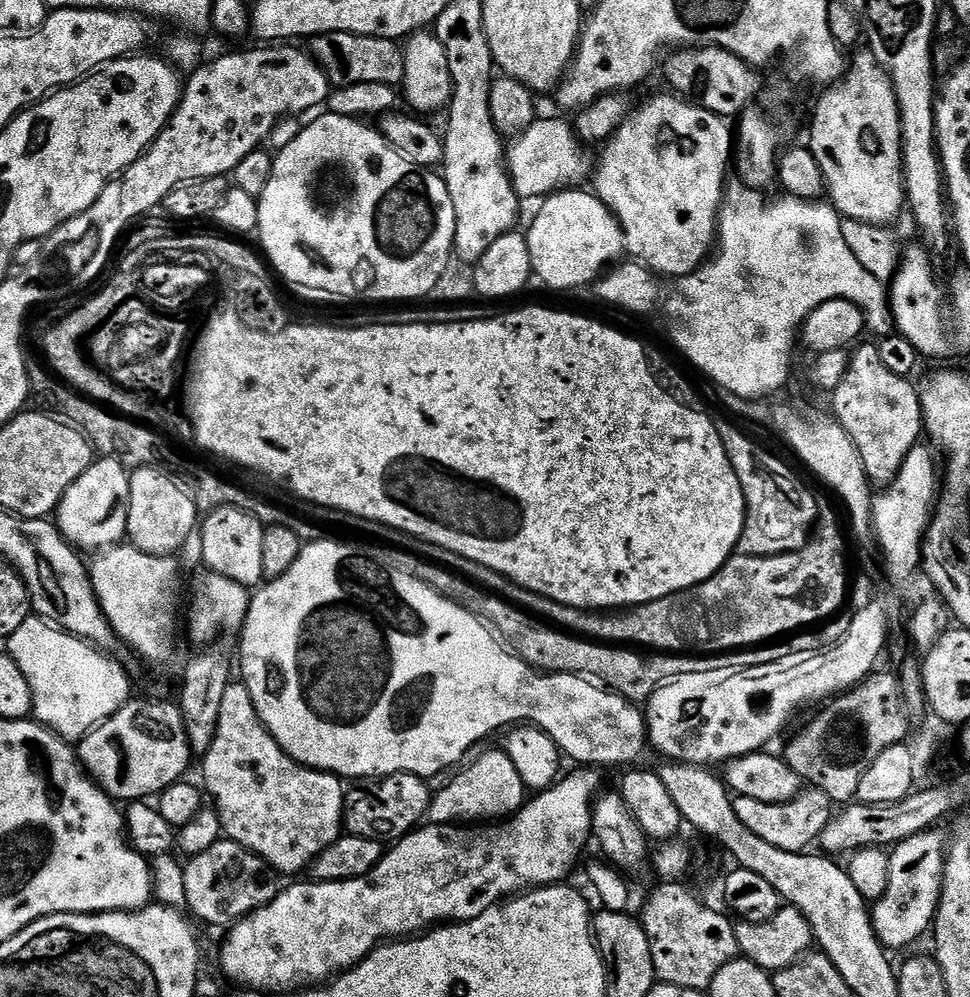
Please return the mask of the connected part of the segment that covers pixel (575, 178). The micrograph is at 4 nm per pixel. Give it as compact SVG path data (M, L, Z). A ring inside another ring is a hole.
M537 118L534 123L519 136L515 137L506 148L506 167L509 176L512 177L512 188L516 195L525 201L532 200L535 196L547 198L561 190L572 190L584 179L589 179L594 168L594 156L587 152L589 150L576 135L575 127L564 120L544 120Z

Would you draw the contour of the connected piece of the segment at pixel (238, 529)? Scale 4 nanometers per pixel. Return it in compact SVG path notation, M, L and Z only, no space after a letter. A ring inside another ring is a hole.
M219 508L207 513L198 528L200 556L204 559L203 567L207 571L222 574L222 578L230 578L234 582L245 586L253 586L252 584L256 583L256 585L259 585L264 580L264 571L262 570L262 538L264 537L264 529L265 525L240 508Z

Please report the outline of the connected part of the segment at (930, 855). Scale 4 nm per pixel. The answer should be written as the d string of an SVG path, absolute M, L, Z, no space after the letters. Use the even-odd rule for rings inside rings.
M937 830L920 832L917 836L906 838L895 845L890 852L890 878L886 886L886 894L871 905L872 924L877 938L885 949L904 948L912 944L924 931L933 927L937 911L940 907L940 890L944 887L944 861L946 859L946 836Z

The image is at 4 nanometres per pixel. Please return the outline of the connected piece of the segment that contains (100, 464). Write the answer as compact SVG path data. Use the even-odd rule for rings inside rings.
M111 458L97 459L70 486L54 513L55 523L65 540L77 550L96 548L103 550L119 545L128 530L128 499L130 498L130 472Z

